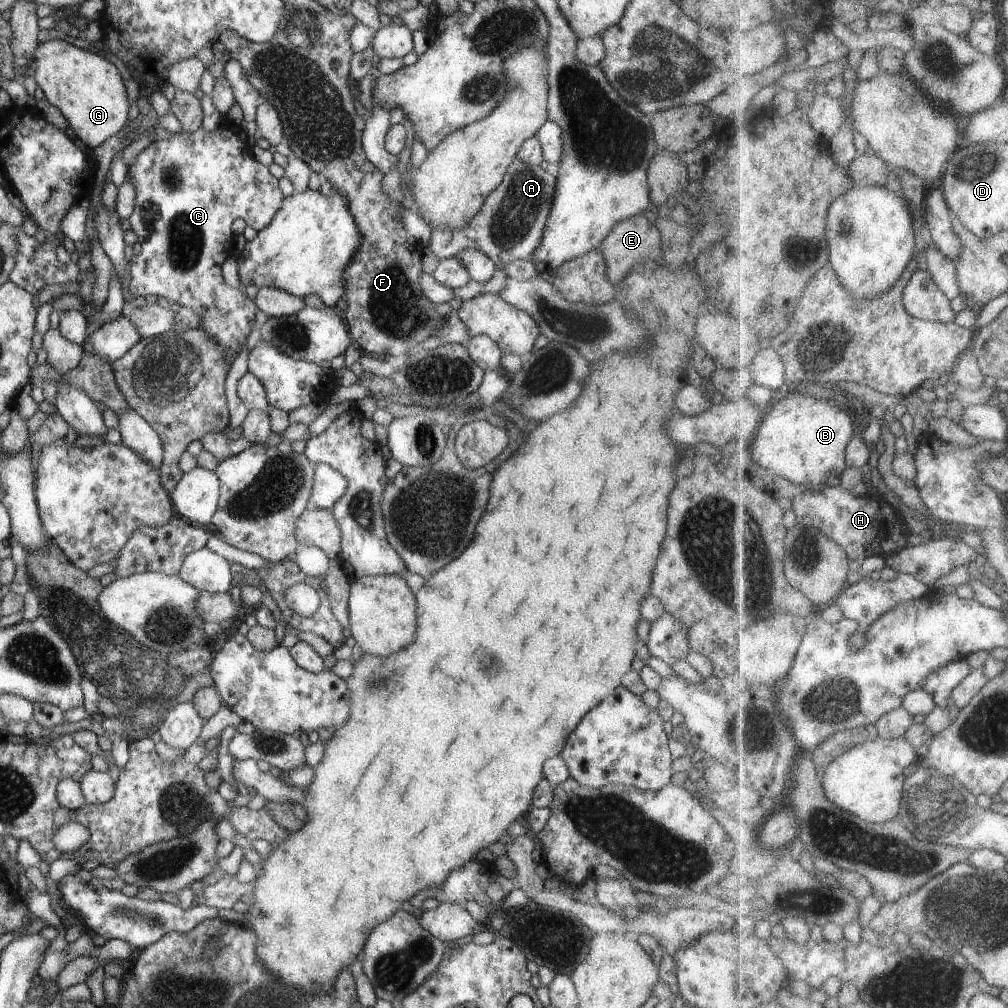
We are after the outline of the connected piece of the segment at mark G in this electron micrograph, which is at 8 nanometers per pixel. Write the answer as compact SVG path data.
M52 40L36 47L32 55L31 66L36 68L35 80L38 80L37 86L40 86L40 90L44 92L46 100L62 112L62 116L67 120L73 134L81 140L85 147L94 149L96 146L100 146L110 136L118 134L129 121L130 104L128 104L126 86L120 72L113 63L98 52L86 51L70 45L66 41Z

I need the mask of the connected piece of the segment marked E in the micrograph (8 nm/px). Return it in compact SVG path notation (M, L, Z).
M644 212L625 218L613 224L608 236L604 237L599 248L605 260L607 277L618 287L619 282L635 267L636 263L646 259L663 260L661 249L661 234L654 224L650 223Z

